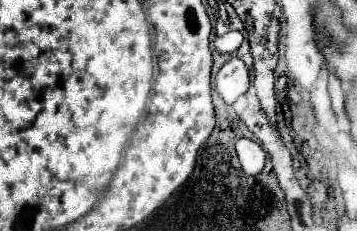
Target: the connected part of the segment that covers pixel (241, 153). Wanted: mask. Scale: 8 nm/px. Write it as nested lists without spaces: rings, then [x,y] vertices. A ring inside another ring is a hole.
[[[240,138],[236,142],[236,152],[238,152],[238,160],[242,164],[242,170],[246,174],[260,174],[266,162],[266,154],[262,150],[262,146],[250,138]]]

